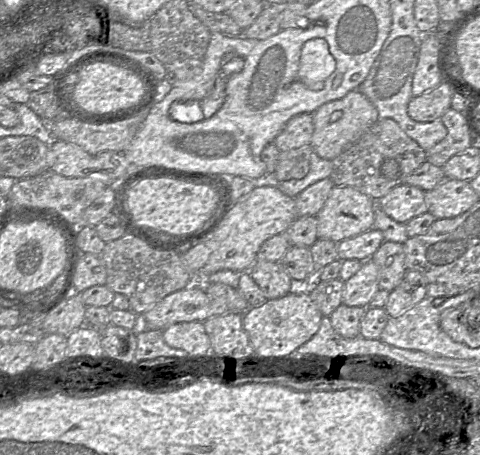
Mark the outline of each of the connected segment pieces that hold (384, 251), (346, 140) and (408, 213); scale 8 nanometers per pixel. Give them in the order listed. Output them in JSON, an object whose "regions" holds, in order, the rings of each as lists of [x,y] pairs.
{"regions":[[[[384,241],[371,259],[378,267],[379,288],[392,291],[406,273],[404,244]]],[[[357,90],[350,91],[341,99],[325,103],[312,115],[314,131],[310,145],[317,155],[330,161],[358,141],[380,119],[376,107]]],[[[400,184],[391,189],[379,202],[381,209],[399,223],[428,212],[425,191],[419,187]]]]}

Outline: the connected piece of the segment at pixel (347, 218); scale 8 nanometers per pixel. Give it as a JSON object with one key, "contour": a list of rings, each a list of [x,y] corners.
{"contour":[[[334,186],[316,215],[317,238],[340,242],[374,227],[375,200],[350,186]]]}

